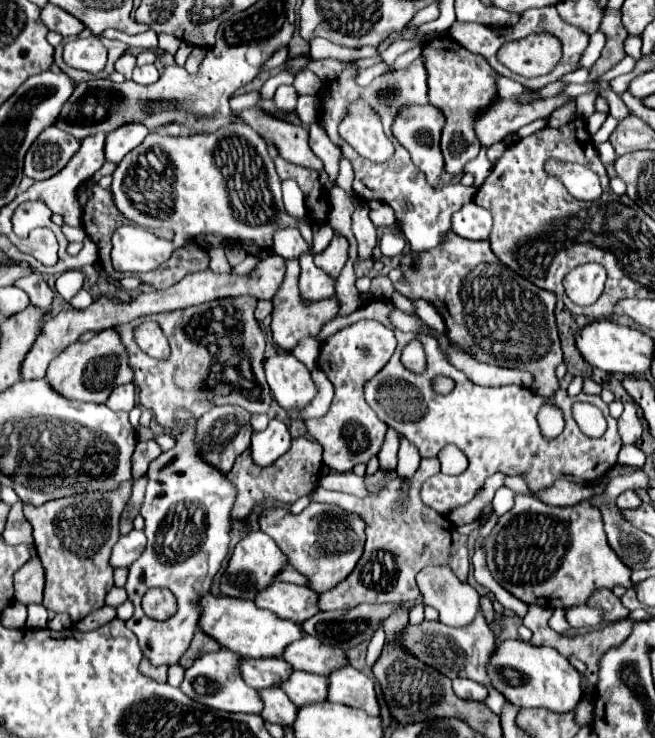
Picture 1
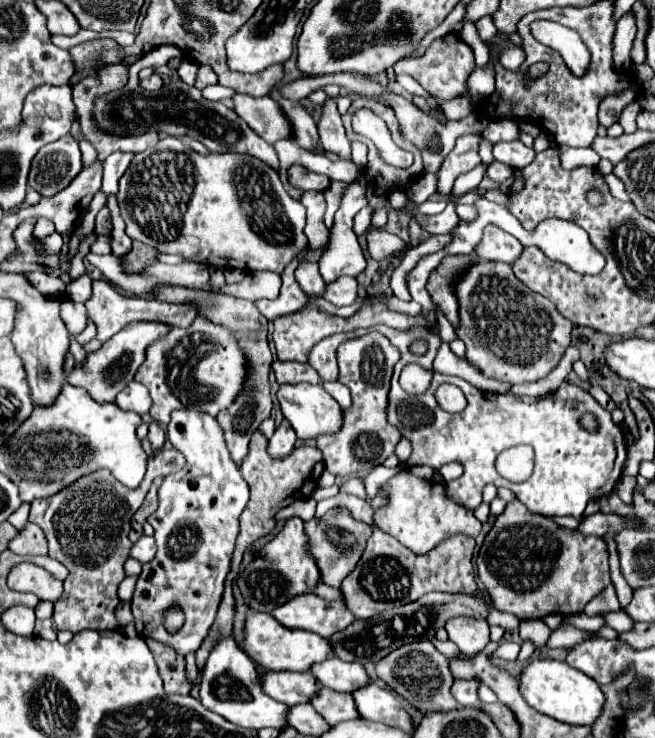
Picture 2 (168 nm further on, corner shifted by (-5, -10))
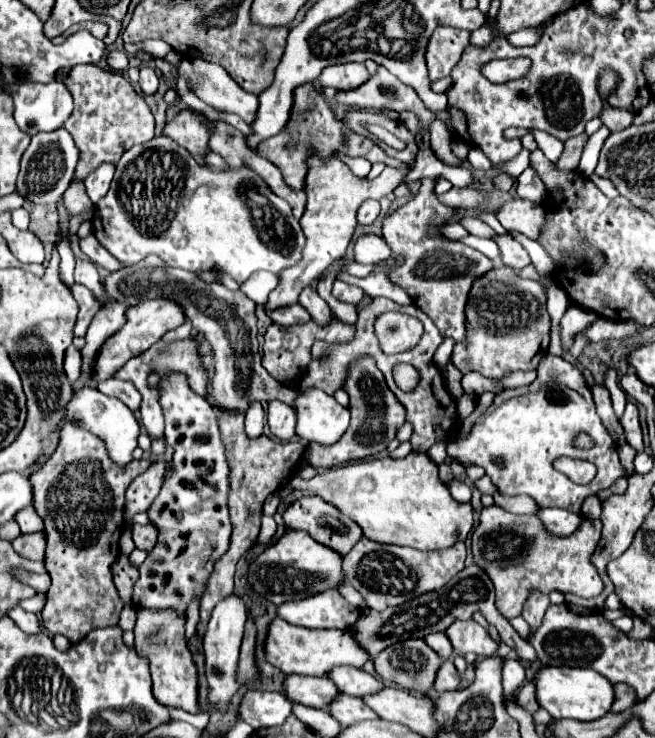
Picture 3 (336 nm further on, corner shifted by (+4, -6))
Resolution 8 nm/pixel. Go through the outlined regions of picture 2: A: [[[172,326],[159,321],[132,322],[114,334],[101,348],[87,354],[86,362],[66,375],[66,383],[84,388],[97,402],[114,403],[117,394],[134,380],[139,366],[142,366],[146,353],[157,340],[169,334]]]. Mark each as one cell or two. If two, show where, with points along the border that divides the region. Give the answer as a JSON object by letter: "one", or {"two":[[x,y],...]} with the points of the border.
{"A":"one"}

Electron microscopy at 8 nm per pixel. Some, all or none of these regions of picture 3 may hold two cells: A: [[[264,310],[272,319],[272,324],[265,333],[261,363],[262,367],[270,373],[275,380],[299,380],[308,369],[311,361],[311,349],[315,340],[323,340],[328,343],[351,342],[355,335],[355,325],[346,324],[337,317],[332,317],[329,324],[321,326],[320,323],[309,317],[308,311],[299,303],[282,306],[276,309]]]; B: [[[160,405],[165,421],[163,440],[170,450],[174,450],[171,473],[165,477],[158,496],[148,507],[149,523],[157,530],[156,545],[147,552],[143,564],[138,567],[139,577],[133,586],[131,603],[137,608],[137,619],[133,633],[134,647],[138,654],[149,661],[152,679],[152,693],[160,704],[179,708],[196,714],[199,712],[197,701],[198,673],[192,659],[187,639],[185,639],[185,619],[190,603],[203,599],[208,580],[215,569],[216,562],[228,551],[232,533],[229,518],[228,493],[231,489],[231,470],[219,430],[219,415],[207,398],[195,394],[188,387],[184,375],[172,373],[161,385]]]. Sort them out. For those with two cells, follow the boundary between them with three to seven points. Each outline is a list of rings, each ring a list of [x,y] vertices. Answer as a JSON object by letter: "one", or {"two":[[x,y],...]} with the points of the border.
{"A":{"two":[[310,318],[303,323],[292,325],[272,323]]},"B":{"two":[[137,611],[140,608],[163,609],[174,612],[183,620]]}}

